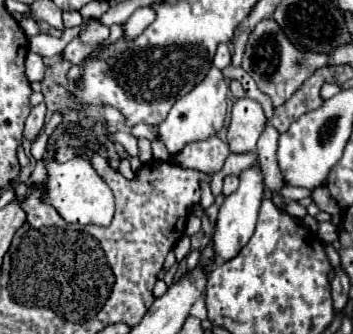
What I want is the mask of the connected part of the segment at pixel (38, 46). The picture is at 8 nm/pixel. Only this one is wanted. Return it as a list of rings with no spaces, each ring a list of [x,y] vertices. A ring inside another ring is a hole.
[[[81,23],[79,27],[73,27],[73,29],[65,29],[61,39],[51,37],[51,35],[45,35],[45,33],[39,33],[39,35],[35,35],[35,37],[29,37],[29,51],[39,53],[39,55],[43,55],[43,57],[59,55],[59,53],[65,49],[65,45],[67,45],[69,41],[73,41],[77,35],[81,35],[85,29],[87,29],[87,23]]]

